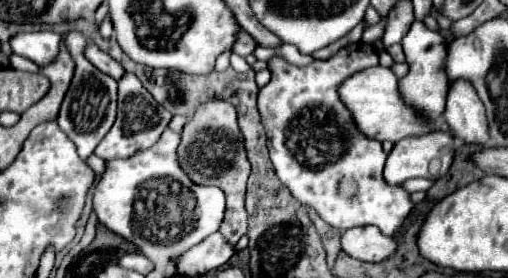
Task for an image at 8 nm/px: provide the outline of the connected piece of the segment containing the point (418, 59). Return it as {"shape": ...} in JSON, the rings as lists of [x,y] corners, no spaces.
{"shape":[[[413,20],[409,32],[403,36],[403,50],[407,52],[409,74],[399,79],[399,89],[405,102],[415,104],[421,114],[435,122],[441,116],[441,108],[445,108],[445,88],[449,86],[445,74],[445,58],[447,58],[447,40],[443,34],[429,30],[421,20]]]}

